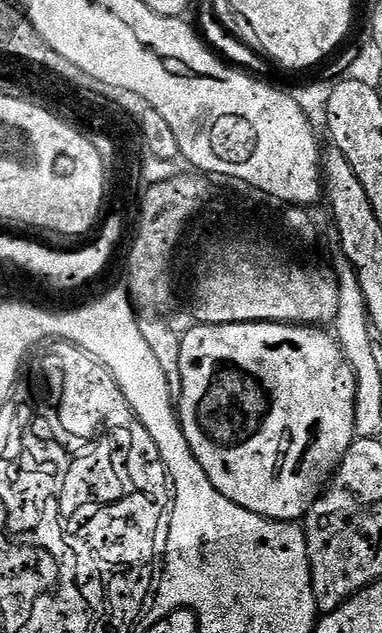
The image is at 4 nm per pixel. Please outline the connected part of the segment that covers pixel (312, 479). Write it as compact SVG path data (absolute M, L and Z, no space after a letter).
M197 323L187 333L181 335L181 370L182 398L178 405L180 425L190 442L194 458L206 470L206 478L214 482L216 489L230 502L250 510L267 520L303 521L316 504L318 497L323 496L337 468L340 467L346 450L350 450L352 441L357 439L354 426L354 406L356 405L356 375L340 348L340 342L331 331L320 326L302 324L201 324Z

